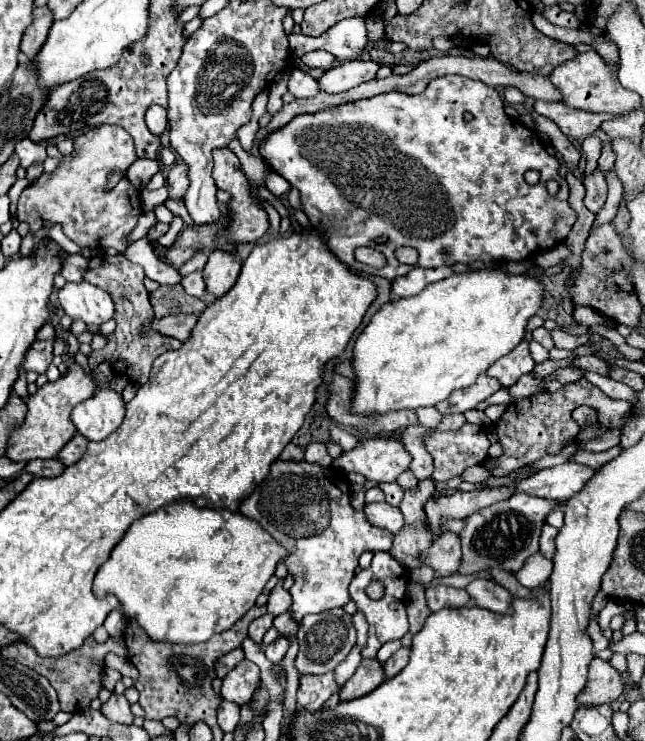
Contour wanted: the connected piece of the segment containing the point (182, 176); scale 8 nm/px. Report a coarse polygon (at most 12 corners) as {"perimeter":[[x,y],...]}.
{"perimeter":[[185,164],[167,174],[169,198],[183,198],[189,180]]}

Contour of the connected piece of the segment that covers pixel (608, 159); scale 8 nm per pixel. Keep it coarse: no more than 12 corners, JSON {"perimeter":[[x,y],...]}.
{"perimeter":[[603,144],[603,154],[599,158],[603,174],[615,162],[613,144]]}

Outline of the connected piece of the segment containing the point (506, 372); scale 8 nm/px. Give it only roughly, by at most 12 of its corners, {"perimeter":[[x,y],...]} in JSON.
{"perimeter":[[527,340],[487,370],[505,388],[535,366]]}

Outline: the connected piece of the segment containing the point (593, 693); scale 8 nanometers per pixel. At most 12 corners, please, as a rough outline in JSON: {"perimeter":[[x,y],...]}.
{"perimeter":[[595,658],[579,704],[611,704],[625,680],[609,662]]}

